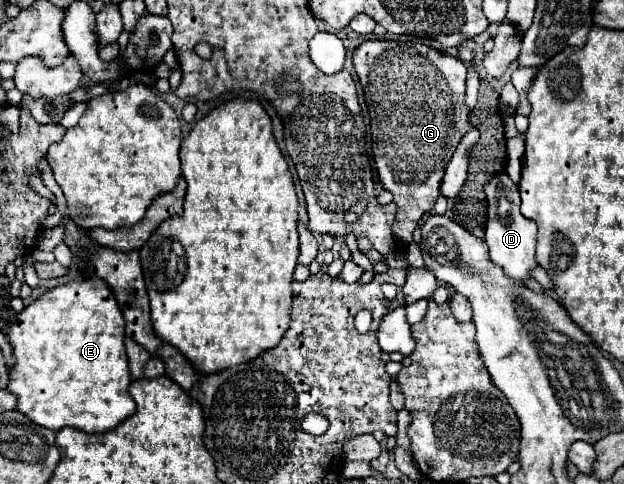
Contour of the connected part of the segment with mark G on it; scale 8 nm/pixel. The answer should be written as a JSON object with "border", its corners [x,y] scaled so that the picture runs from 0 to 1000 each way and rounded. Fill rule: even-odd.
{"border":[[[587,83],[580,87],[564,116],[571,153],[587,194],[587,219],[593,231],[593,269],[596,269],[596,314],[603,331],[606,368],[619,393],[628,397],[631,417],[638,421],[638,442],[631,455],[631,488],[638,504],[657,504],[667,459],[679,438],[696,430],[699,409],[705,405],[705,376],[712,347],[718,343],[737,285],[756,264],[750,236],[753,227],[744,215],[747,182],[747,132],[731,120],[702,107],[699,99],[679,91],[651,91],[631,83]]]}

